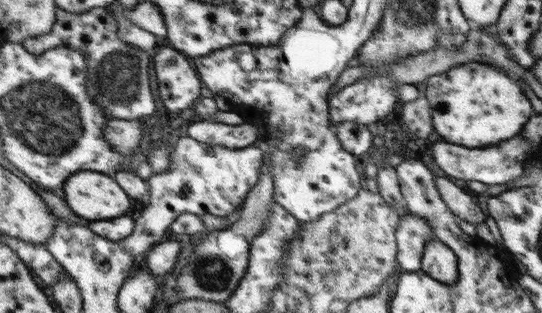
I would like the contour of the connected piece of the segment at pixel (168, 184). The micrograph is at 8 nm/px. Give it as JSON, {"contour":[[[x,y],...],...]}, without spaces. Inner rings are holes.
{"contour":[[[192,136],[181,138],[174,153],[174,163],[170,171],[154,174],[151,203],[138,218],[135,232],[124,240],[130,253],[136,257],[148,253],[170,231],[174,221],[184,213],[211,213],[220,217],[237,217],[252,188],[260,183],[262,166],[266,164],[266,153],[257,143],[246,149],[232,149],[226,146],[210,145],[208,141],[198,141]]]}

